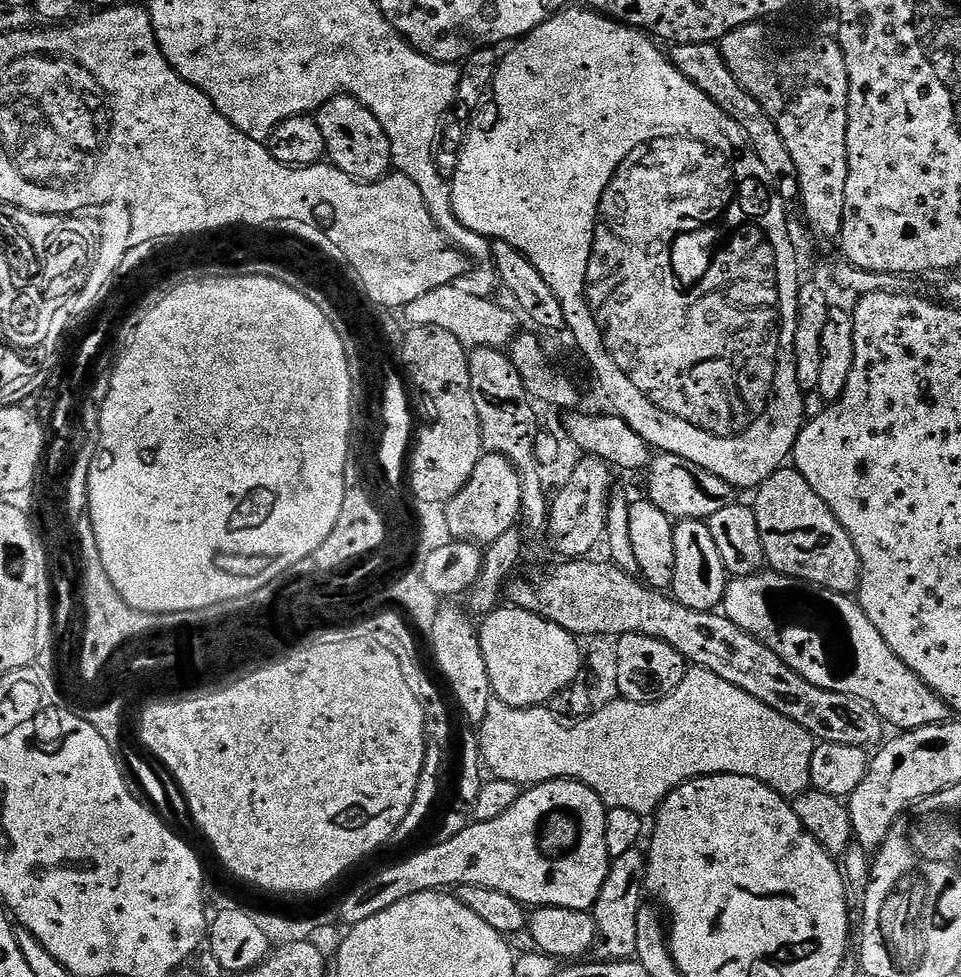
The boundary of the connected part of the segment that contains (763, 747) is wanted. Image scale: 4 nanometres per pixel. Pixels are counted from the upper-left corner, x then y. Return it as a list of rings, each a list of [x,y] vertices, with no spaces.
[[[695,666],[689,667],[684,673],[682,682],[678,682],[678,686],[675,690],[673,690],[669,696],[662,698],[658,702],[639,704],[638,702],[630,702],[629,700],[621,698],[614,702],[610,702],[610,706],[598,710],[592,716],[587,716],[582,722],[573,723],[571,726],[561,722],[555,711],[549,710],[547,707],[515,708],[509,704],[503,704],[501,700],[493,699],[486,712],[485,720],[478,725],[478,737],[483,767],[487,769],[488,772],[489,770],[492,771],[489,773],[491,773],[495,779],[514,782],[521,786],[545,784],[548,780],[576,780],[579,784],[585,784],[590,790],[594,790],[594,794],[598,794],[598,798],[608,808],[634,810],[634,814],[638,814],[645,818],[651,817],[653,814],[659,812],[661,804],[664,803],[665,798],[667,798],[672,791],[676,788],[680,788],[686,782],[697,780],[699,776],[721,776],[722,774],[749,776],[758,782],[762,782],[766,786],[770,786],[779,796],[785,798],[798,797],[812,788],[810,762],[814,758],[814,750],[817,746],[817,741],[814,737],[802,726],[798,726],[798,722],[794,722],[790,718],[778,714],[778,710],[766,706],[766,702],[758,702],[758,698],[754,698],[750,694],[746,694],[746,690],[742,690],[738,686],[726,682],[726,678],[718,678],[718,674],[714,674],[705,668],[698,668]]]

